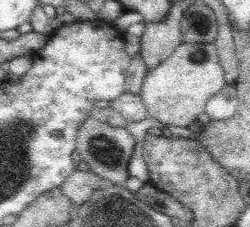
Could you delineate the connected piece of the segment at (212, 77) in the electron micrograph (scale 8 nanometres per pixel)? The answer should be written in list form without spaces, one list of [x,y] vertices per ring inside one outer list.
[[[181,42],[170,57],[155,69],[147,71],[140,95],[150,118],[162,124],[188,128],[205,113],[208,101],[224,89],[225,72],[213,43]]]

